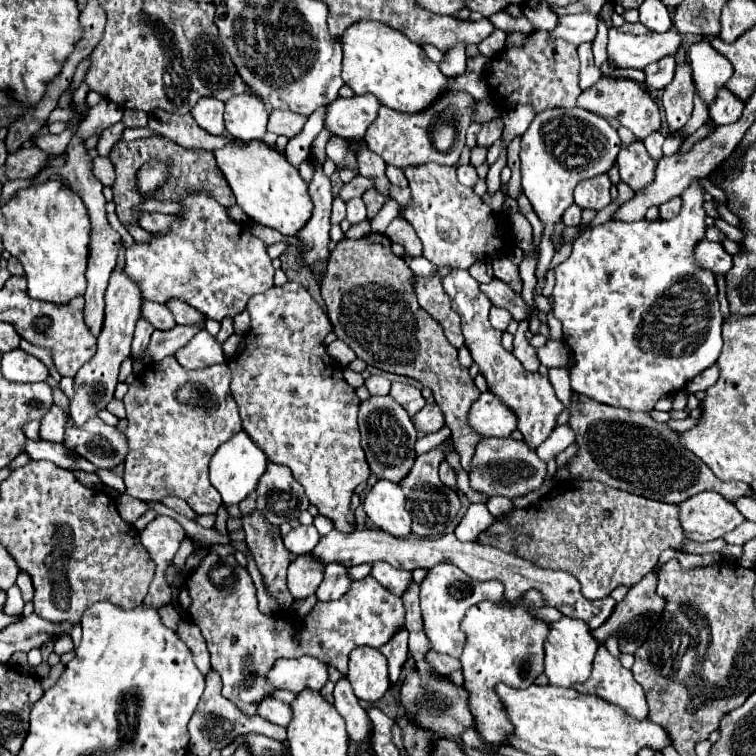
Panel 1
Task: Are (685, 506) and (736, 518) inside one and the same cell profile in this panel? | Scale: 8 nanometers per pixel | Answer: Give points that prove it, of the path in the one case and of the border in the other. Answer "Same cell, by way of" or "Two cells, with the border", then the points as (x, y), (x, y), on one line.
Same cell, by way of (686, 505), (715, 510)

